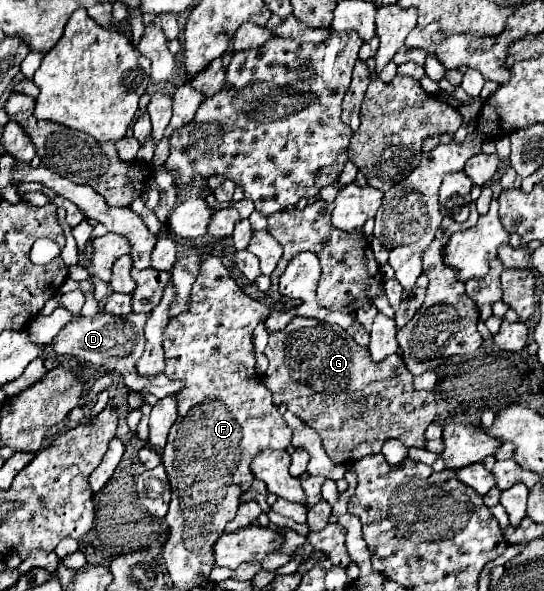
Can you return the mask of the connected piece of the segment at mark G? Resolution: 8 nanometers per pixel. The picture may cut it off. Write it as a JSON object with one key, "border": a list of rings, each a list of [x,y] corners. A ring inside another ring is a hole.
{"border":[[[300,316],[292,318],[286,330],[270,334],[264,354],[270,360],[270,366],[264,374],[264,384],[274,394],[274,402],[286,404],[292,414],[320,434],[324,450],[332,462],[356,462],[368,454],[378,454],[384,440],[388,439],[399,439],[406,446],[425,447],[424,433],[436,416],[434,394],[428,390],[406,392],[408,380],[412,380],[412,376],[398,354],[392,354],[382,362],[370,362],[366,348],[358,346],[340,326]]]}

